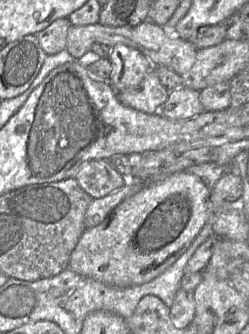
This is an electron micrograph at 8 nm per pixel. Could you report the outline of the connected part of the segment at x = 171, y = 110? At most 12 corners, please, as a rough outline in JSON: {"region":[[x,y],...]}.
{"region":[[170,91],[158,114],[187,120],[205,112],[199,91]]}

